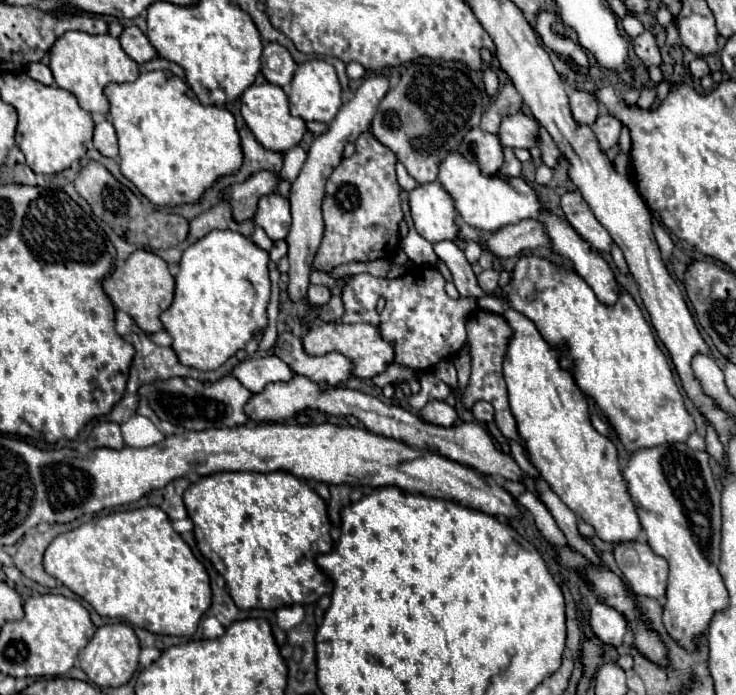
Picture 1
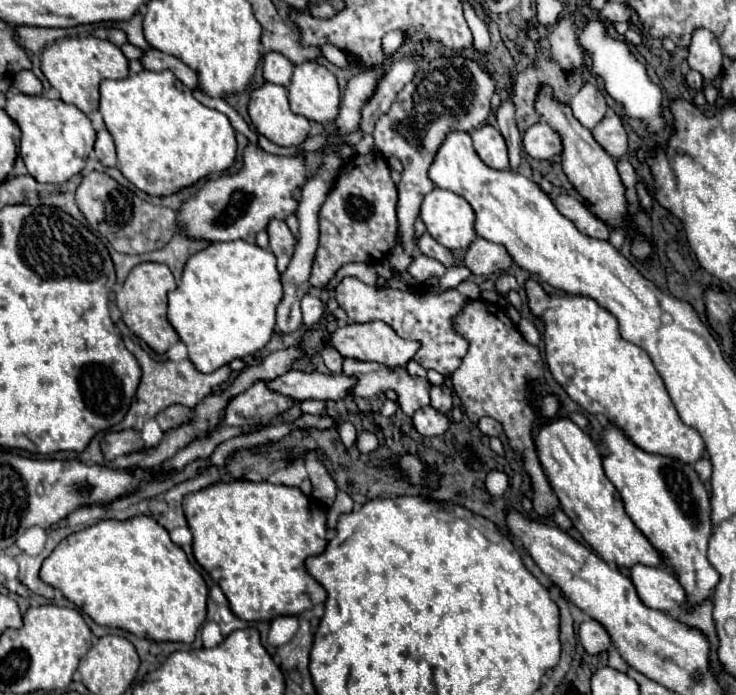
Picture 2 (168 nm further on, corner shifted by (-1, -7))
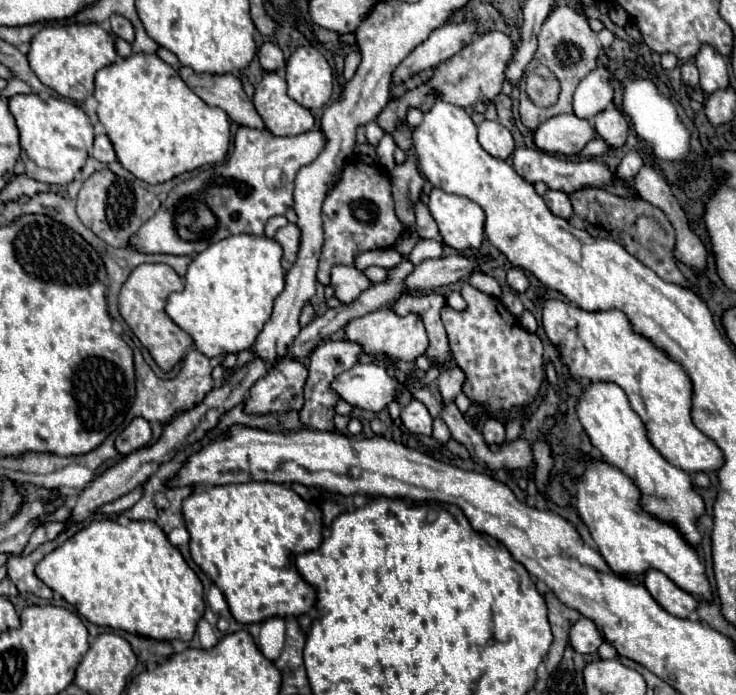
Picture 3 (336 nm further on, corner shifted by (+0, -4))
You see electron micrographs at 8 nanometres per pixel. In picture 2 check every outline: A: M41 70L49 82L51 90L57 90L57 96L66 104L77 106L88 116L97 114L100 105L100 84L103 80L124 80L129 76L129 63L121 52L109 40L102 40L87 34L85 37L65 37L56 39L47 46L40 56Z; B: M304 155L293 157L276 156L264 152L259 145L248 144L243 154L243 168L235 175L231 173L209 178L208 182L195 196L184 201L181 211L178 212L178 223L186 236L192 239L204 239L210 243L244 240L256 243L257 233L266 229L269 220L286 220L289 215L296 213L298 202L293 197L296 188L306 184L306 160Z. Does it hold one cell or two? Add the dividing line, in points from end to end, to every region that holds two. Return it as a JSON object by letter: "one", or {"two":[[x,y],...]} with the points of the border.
{"A":"one","B":"one"}

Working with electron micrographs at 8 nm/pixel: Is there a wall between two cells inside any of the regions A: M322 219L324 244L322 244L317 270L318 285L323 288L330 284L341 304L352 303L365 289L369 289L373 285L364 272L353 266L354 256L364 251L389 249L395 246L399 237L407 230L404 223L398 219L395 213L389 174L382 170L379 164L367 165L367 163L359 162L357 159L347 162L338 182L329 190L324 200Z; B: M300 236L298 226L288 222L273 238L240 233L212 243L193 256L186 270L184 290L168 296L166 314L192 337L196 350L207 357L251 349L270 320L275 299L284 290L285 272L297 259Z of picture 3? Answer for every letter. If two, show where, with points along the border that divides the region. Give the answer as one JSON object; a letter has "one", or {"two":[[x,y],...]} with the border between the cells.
{"A":{"two":[[352,265],[336,264],[328,274],[330,283]]},"B":{"two":[[274,238],[282,249],[280,264],[285,271]]}}

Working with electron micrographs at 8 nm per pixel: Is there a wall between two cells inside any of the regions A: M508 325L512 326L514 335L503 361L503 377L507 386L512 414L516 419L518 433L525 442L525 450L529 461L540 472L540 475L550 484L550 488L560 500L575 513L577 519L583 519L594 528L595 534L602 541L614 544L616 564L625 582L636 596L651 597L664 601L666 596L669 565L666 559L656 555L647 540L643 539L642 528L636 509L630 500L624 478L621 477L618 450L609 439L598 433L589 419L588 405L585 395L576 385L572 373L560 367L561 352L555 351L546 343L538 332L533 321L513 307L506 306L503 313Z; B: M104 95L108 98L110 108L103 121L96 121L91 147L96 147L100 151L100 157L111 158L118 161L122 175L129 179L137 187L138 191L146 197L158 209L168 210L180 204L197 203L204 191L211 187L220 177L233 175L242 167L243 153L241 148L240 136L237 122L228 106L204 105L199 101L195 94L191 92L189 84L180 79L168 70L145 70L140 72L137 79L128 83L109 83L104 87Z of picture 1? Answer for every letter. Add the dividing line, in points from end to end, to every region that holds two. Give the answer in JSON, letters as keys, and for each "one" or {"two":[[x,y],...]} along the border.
{"A":{"two":[[642,538],[628,540],[614,544]]},"B":{"two":[[105,118],[110,121],[115,131],[118,145],[118,160]]}}

